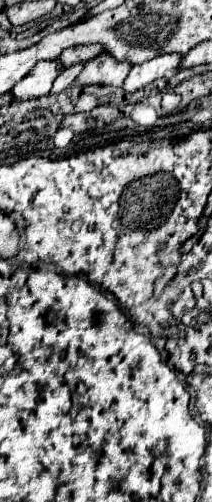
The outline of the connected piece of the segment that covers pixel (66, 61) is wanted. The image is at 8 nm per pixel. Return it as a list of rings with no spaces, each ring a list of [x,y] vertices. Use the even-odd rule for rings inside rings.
[[[85,45],[85,47],[73,47],[73,49],[65,49],[65,53],[61,53],[59,61],[65,69],[77,65],[77,63],[85,63],[93,57],[97,57],[101,53],[101,45]]]

